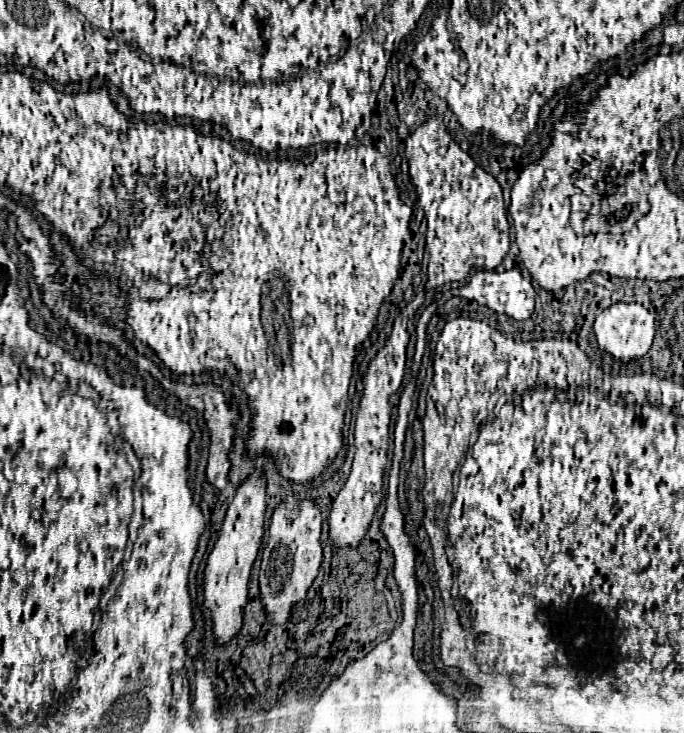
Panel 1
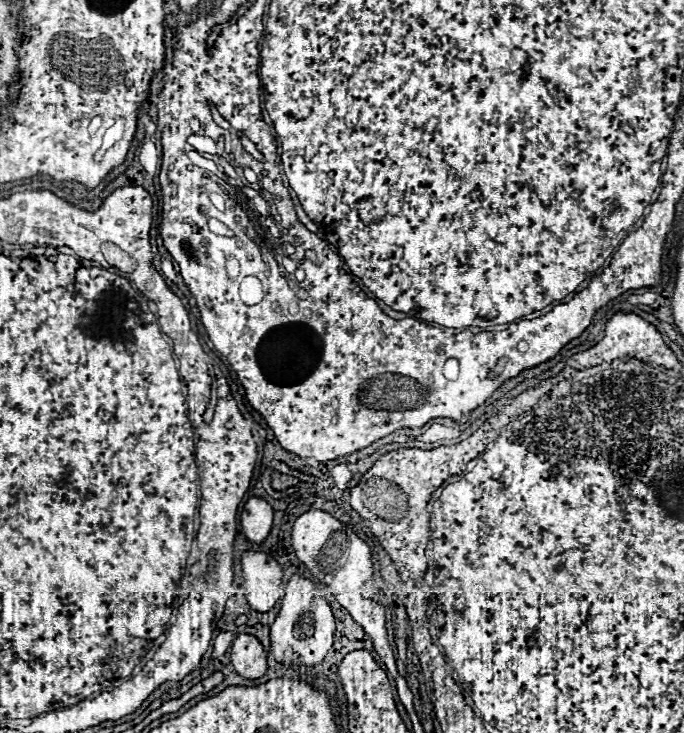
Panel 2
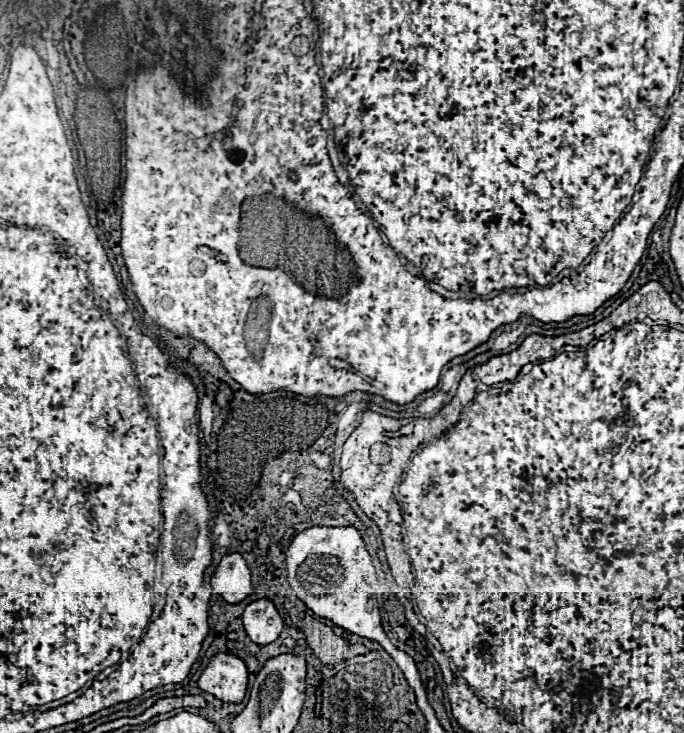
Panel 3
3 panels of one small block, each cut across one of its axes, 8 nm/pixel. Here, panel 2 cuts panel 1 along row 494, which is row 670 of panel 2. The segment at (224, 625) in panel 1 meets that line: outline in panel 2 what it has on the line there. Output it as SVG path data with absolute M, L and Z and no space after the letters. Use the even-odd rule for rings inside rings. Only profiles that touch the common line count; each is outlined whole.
M238 634L230 648L230 662L238 676L258 680L266 672L266 652L262 644L250 634Z

